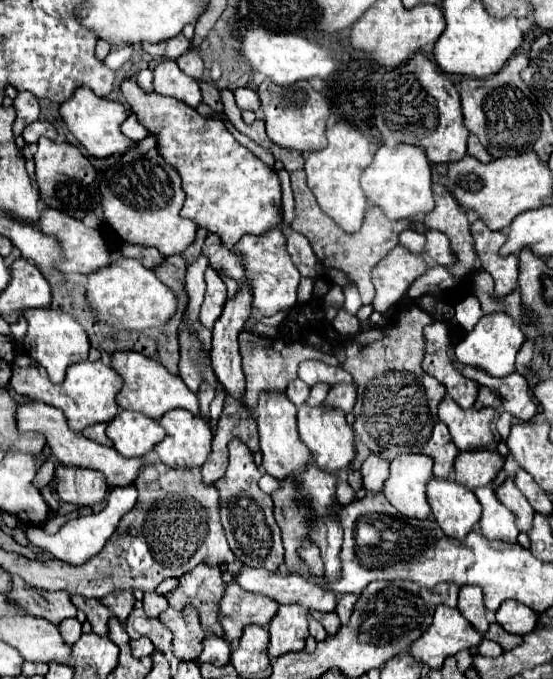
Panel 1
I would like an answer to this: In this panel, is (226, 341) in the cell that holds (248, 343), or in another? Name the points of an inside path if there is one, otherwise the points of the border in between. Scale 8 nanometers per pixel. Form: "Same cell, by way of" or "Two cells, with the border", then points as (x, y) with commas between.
Two cells, with the border (241, 399), (246, 387), (246, 379), (242, 368), (242, 357), (238, 348), (238, 336), (242, 332)

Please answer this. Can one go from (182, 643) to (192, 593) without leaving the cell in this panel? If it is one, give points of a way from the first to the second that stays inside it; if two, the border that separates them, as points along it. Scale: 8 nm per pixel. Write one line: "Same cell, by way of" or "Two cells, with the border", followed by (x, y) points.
Two cells, with the border (168, 606), (177, 611), (183, 610), (186, 606), (193, 606), (197, 610), (201, 627), (208, 634)

